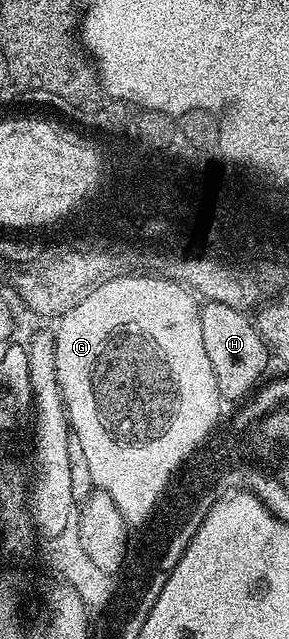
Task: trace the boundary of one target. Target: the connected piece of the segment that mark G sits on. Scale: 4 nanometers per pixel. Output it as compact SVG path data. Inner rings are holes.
M122 276L117 279L113 279L112 282L103 284L101 288L98 288L95 292L90 293L85 300L82 300L75 308L63 315L58 320L58 326L56 328L56 374L57 384L60 386L60 394L63 397L64 408L67 412L67 421L70 422L70 433L73 435L74 441L81 444L81 452L85 452L85 461L89 463L89 476L93 476L93 484L95 490L99 488L106 488L112 490L115 493L115 498L123 500L125 504L125 498L129 500L129 508L133 508L135 512L141 512L141 516L145 513L145 507L149 504L149 499L154 497L154 494L158 491L157 484L160 483L160 477L166 476L173 468L174 462L179 462L179 458L184 458L187 454L187 450L192 450L195 446L195 442L199 442L203 438L205 433L205 424L210 418L217 414L217 397L215 390L215 381L213 381L213 364L210 363L209 355L205 352L205 340L201 340L201 320L199 319L199 311L201 309L200 303L197 301L196 295L191 290L184 288L182 285L173 284L168 278L148 276L149 278L137 278L141 276Z

